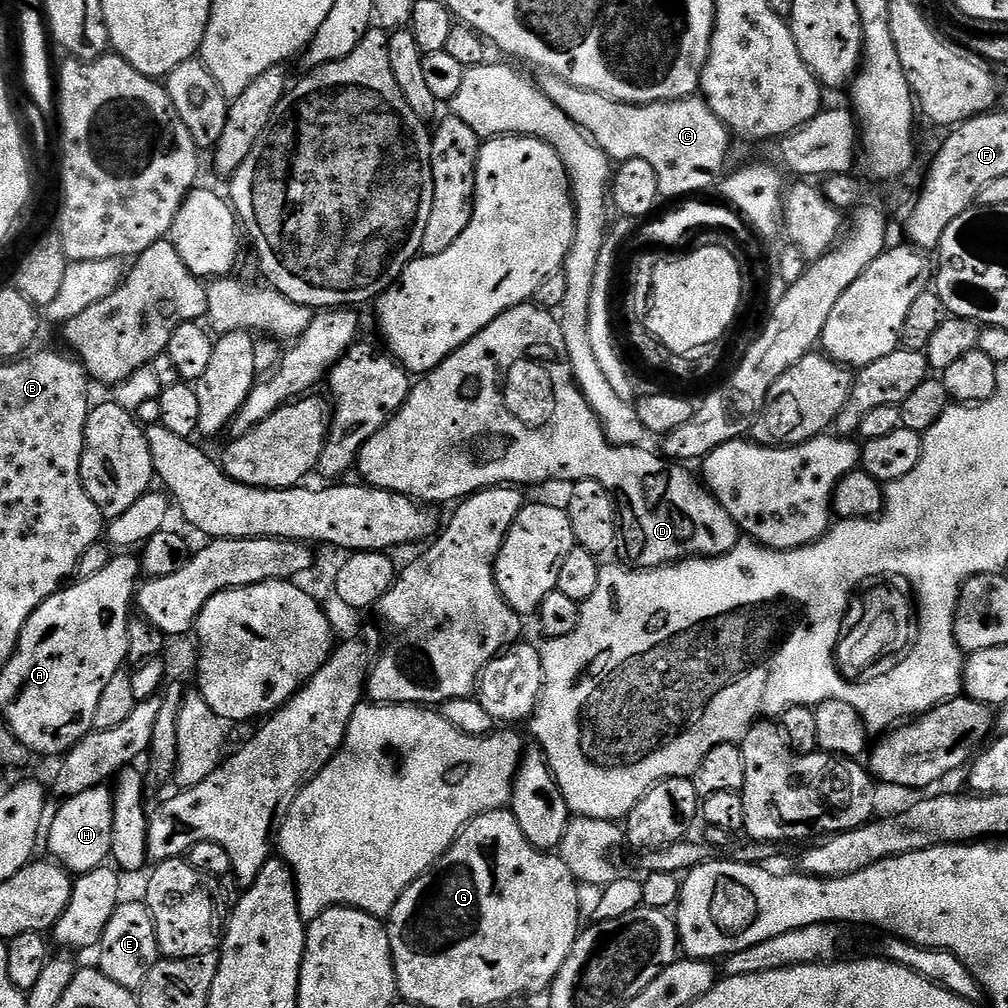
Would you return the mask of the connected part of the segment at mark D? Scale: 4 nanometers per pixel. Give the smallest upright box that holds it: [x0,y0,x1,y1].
[358,302,742,569]

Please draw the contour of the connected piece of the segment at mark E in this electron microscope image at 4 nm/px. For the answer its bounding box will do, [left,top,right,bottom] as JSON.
[95,900,161,990]

